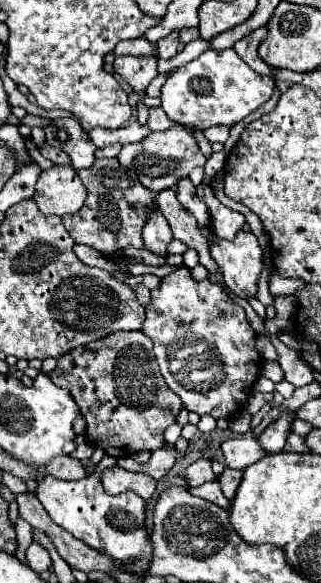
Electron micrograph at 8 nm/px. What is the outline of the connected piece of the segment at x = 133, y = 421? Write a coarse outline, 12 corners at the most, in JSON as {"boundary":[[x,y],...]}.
{"boundary":[[142,331],[76,347],[50,379],[112,457],[162,449],[184,407]]}

